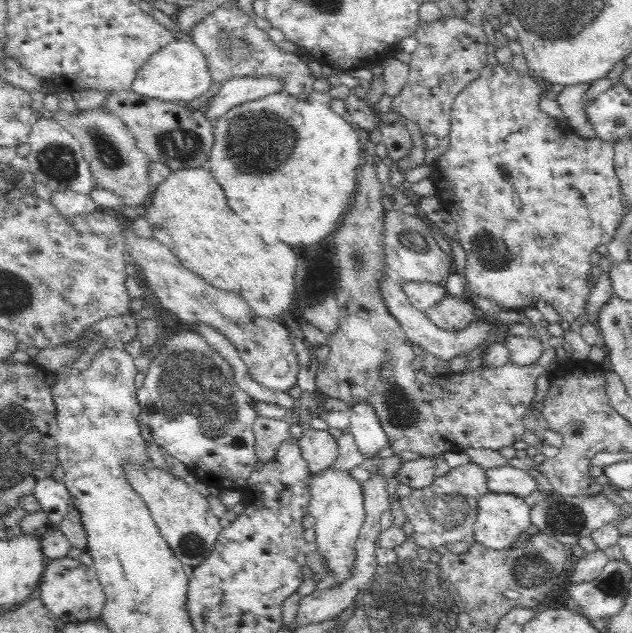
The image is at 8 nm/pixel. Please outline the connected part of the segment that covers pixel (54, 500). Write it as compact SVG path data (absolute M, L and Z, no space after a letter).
M42 478L35 484L33 493L41 505L41 511L49 516L49 526L56 527L72 509L72 496L63 481Z

